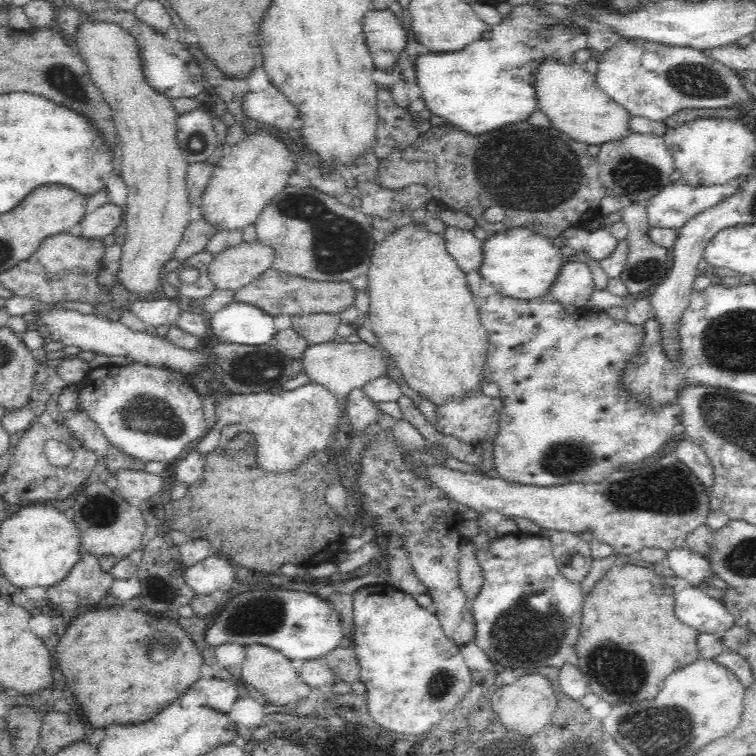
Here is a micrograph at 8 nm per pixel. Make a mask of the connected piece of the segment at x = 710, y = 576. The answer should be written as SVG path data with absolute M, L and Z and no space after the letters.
M686 548L670 551L667 560L675 576L686 580L694 588L705 589L712 586L714 580L718 580L718 573L712 569L712 563Z

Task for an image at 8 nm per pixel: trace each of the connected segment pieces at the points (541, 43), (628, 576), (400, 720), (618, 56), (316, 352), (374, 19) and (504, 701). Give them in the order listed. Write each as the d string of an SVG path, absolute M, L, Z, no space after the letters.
M524 2L514 4L501 22L489 25L482 36L467 44L458 52L424 54L418 56L415 75L422 98L432 112L434 120L448 121L470 136L488 134L516 122L527 122L536 112L540 112L540 97L536 91L536 80L548 62L561 64L562 67L576 67L576 52L588 47L588 25L581 24L576 18L554 18L548 8Z
M624 562L610 568L585 596L581 617L578 668L588 678L590 692L598 694L613 705L654 700L668 676L686 668L701 656L697 645L698 629L684 624L676 616L673 588L646 567Z
M390 583L363 586L355 590L351 597L356 623L353 650L360 663L359 682L366 683L370 691L368 705L372 718L384 728L390 728L390 732L424 732L450 712L450 708L454 708L470 690L470 670L464 664L461 647L446 636L431 607L425 608L413 594L401 591Z
M620 37L608 52L602 54L595 81L632 116L664 121L685 108L722 108L738 102L748 103L742 100L753 100L738 75L705 49Z
M324 342L310 345L302 361L306 363L304 372L310 380L330 389L338 399L341 415L346 415L346 397L351 388L363 387L369 380L397 371L394 355L384 349L382 344L366 344L366 342Z
M371 8L366 12L363 29L375 69L391 70L409 48L408 40L414 38L411 29L404 28L402 20L389 8Z
M524 674L511 684L500 684L500 688L497 686L492 694L491 700L494 710L498 712L498 718L506 724L506 728L534 728L534 732L546 726L546 720L552 720L559 702L550 680L542 674Z

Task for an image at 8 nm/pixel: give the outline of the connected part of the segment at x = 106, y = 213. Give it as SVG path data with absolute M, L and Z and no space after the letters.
M103 204L94 212L87 213L84 220L79 223L77 231L86 237L103 239L112 234L125 218L125 207L115 204Z

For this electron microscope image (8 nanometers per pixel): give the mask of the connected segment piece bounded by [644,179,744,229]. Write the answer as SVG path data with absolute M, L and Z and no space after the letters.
M678 179L666 185L656 196L652 196L645 204L648 220L653 227L676 227L682 228L691 218L699 215L702 211L718 206L720 202L744 192L744 185L731 186L726 184L713 184L708 186L693 187L689 183Z

